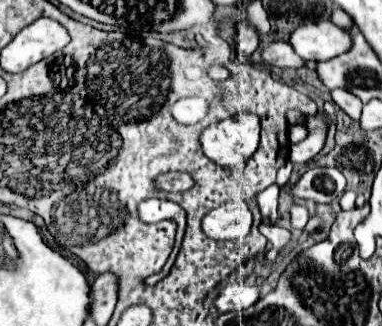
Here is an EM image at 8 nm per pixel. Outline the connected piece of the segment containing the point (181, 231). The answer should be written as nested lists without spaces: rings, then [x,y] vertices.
[[[149,198],[140,202],[138,205],[138,213],[139,219],[144,223],[159,222],[164,219],[172,219],[177,223],[176,234],[178,234],[178,236],[175,236],[172,252],[160,271],[160,274],[152,276],[152,284],[156,284],[158,280],[162,280],[162,278],[169,274],[180,251],[187,224],[186,213],[176,202],[159,198]]]

